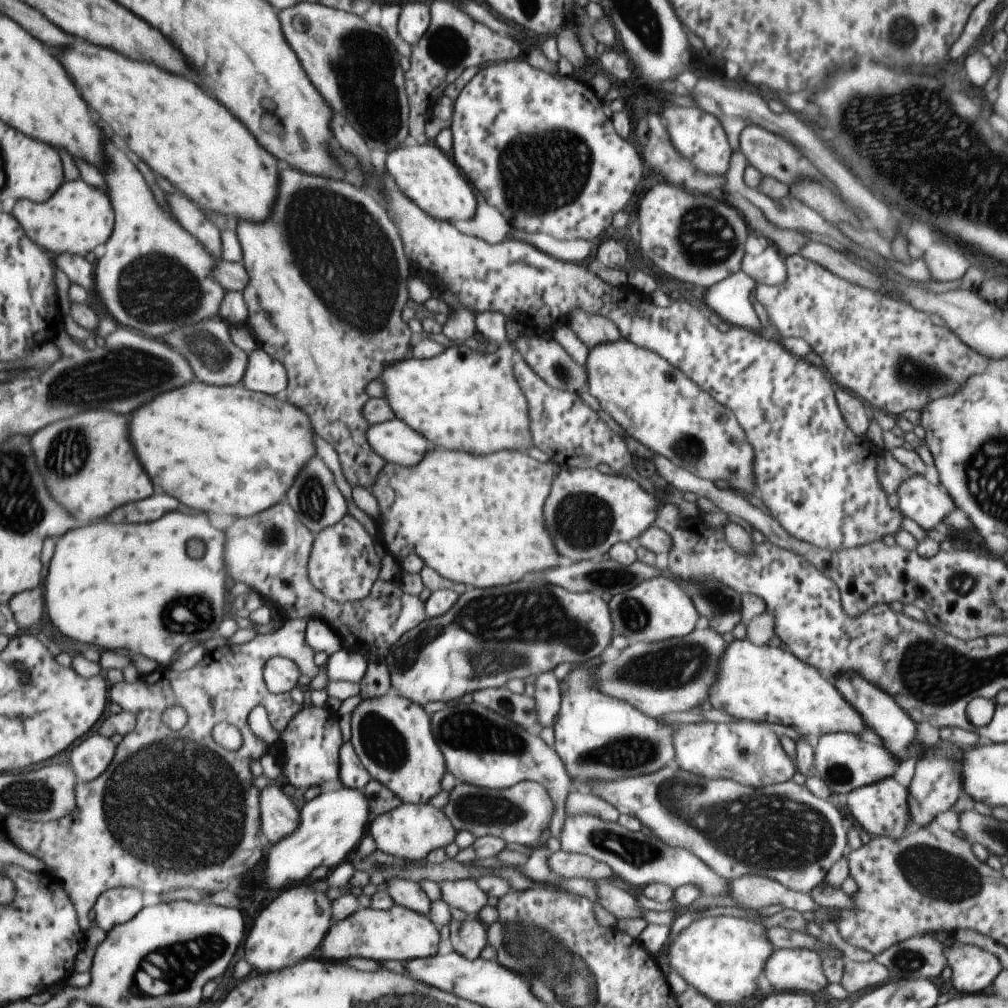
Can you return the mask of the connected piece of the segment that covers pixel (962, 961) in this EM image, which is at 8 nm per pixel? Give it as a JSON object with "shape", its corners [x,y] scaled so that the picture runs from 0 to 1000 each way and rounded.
{"shape":[[[947,934],[945,938],[938,938],[938,946],[940,957],[944,962],[944,977],[955,986],[970,986],[983,983],[990,967],[997,961],[992,957],[992,951],[988,947],[971,940]]]}

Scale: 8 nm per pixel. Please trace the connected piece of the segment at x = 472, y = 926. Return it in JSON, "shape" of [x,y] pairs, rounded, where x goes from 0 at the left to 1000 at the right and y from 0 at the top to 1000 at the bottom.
{"shape":[[[448,911],[444,916],[445,934],[451,945],[457,945],[464,952],[476,948],[482,938],[482,923],[472,911],[462,911],[459,914]]]}

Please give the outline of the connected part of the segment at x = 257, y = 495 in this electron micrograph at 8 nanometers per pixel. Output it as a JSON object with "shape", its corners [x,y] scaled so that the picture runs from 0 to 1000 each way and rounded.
{"shape":[[[194,377],[183,385],[165,389],[135,409],[129,429],[133,429],[133,442],[145,466],[153,472],[153,480],[198,508],[230,508],[230,512],[252,512],[280,498],[296,470],[314,450],[312,440],[314,430],[306,409],[284,393],[254,389],[241,380],[219,384]]]}

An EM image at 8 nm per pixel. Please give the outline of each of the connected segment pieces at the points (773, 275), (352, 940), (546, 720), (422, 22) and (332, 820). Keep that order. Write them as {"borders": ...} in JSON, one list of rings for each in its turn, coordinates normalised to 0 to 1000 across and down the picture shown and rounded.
{"borders":[[[[762,244],[753,253],[740,251],[736,256],[735,269],[745,274],[750,282],[776,282],[780,278],[779,255],[771,247]]],[[[393,897],[385,903],[356,901],[347,911],[330,917],[330,921],[319,935],[315,948],[329,954],[363,950],[373,954],[397,952],[402,955],[404,952],[431,948],[437,944],[435,935],[437,935],[437,925],[425,909],[419,909],[415,905]]],[[[548,666],[531,671],[532,708],[534,708],[534,719],[542,722],[548,720],[552,709],[556,704],[556,676],[552,674]]],[[[409,2],[403,4],[397,14],[395,32],[407,46],[411,46],[423,32],[425,24],[427,24],[427,10],[417,2]]],[[[335,776],[325,778],[317,790],[303,798],[296,825],[284,829],[284,833],[268,843],[266,857],[256,871],[256,877],[252,877],[252,885],[280,885],[282,881],[286,883],[310,873],[310,867],[317,859],[325,859],[330,863],[347,854],[365,815],[365,800],[368,800],[366,792],[359,783],[343,781]]]]}

